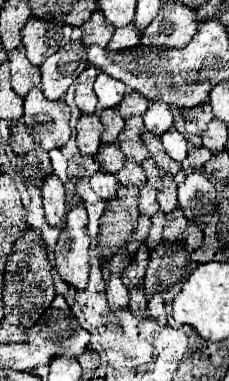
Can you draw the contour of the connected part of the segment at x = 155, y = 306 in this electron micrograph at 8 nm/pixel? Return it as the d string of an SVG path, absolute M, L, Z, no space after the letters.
M155 294L155 296L149 300L149 316L151 316L157 324L161 324L161 326L167 324L167 316L165 316L165 308L163 308L163 298L161 298L161 294Z

